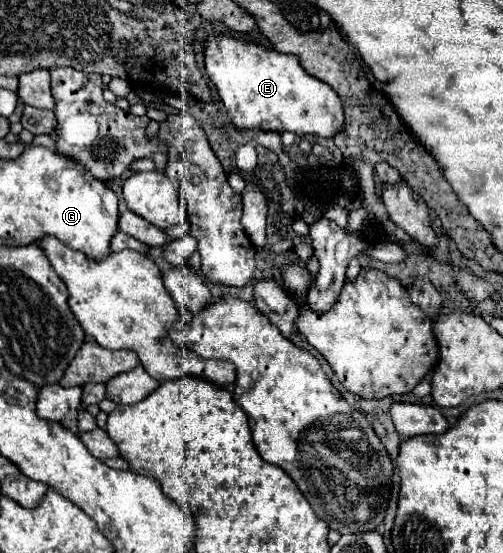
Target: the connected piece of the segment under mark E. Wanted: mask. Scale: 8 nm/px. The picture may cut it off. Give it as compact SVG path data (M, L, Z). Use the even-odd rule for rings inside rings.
M210 35L206 41L206 71L238 129L260 129L272 133L292 131L296 135L334 137L344 129L342 101L324 81L308 75L286 53L276 53L230 35Z

